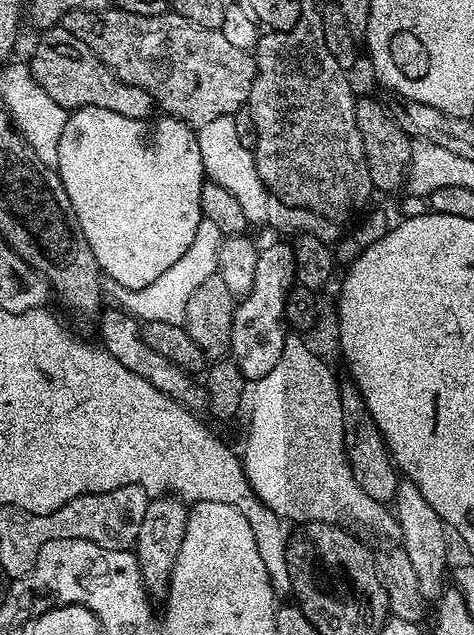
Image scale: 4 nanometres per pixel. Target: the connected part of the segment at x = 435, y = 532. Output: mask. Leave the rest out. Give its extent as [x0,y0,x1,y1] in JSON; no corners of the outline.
[392,480,447,603]

